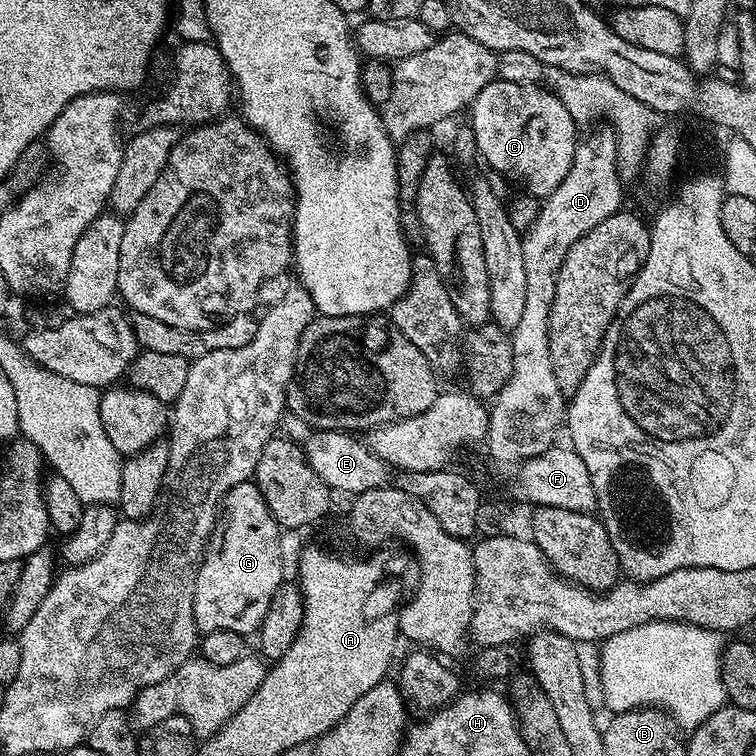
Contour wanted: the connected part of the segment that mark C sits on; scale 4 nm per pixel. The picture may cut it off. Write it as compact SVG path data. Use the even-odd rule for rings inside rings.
M497 78L472 101L471 112L470 127L476 139L476 150L489 169L500 172L509 181L520 180L524 187L521 189L537 198L547 198L562 186L562 178L570 174L574 162L578 125L555 92L544 86Z

